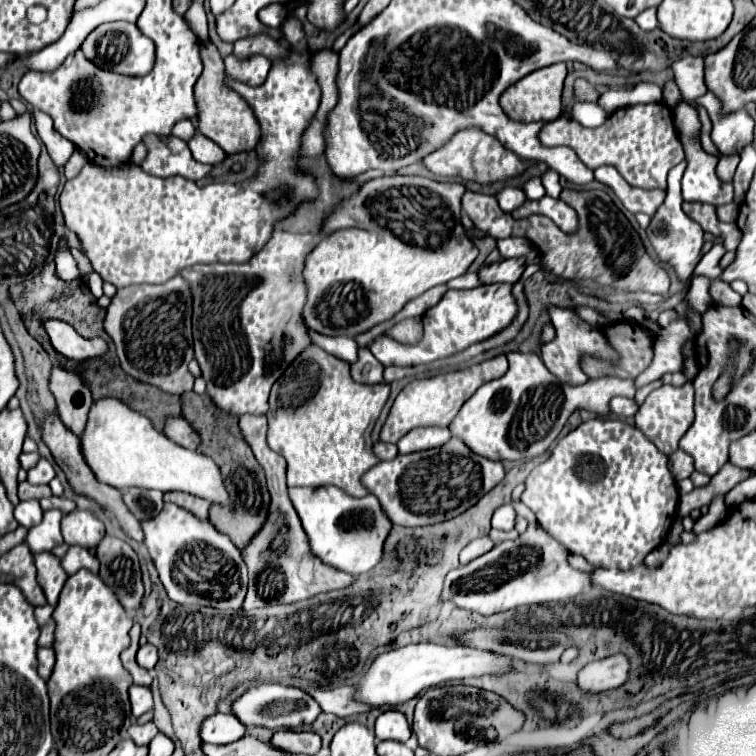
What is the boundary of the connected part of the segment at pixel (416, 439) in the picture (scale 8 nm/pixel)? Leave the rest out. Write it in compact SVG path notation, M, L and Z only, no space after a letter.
M415 428L397 442L397 448L399 448L399 454L425 450L425 448L437 448L449 442L449 438L451 438L449 428Z

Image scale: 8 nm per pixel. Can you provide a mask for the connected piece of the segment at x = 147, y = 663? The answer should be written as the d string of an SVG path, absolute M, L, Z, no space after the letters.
M145 644L145 646L141 646L139 652L137 652L137 664L143 666L143 668L147 668L147 670L155 668L157 658L159 658L159 656L157 656L157 648L155 648L153 644Z

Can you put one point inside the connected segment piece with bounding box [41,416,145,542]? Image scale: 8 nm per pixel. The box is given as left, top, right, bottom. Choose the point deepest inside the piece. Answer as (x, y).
(66, 449)

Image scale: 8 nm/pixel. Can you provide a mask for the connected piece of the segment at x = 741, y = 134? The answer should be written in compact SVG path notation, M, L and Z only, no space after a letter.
M707 92L697 102L709 112L709 118L713 122L711 138L721 154L739 154L745 144L753 142L755 122L745 112L745 108L735 112L723 112L723 104L713 92Z

